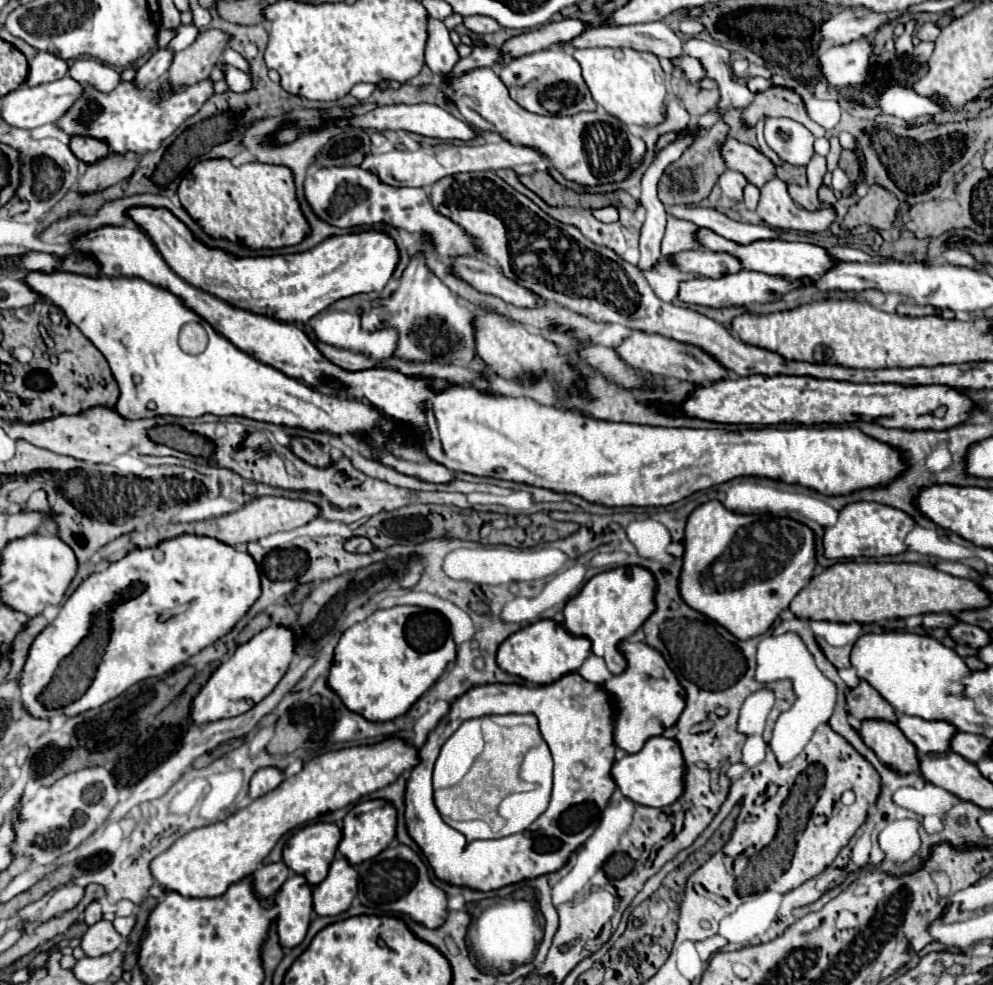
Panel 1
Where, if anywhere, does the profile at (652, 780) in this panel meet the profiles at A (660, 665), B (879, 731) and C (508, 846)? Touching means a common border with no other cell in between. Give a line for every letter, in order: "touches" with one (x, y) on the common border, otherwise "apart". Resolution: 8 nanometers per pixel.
A: touches (644, 745)
B: apart
C: touches (611, 776)

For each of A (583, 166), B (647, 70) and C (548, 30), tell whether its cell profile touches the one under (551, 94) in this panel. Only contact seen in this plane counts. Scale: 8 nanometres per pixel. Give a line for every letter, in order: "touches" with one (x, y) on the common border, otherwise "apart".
A: touches (535, 112)
B: touches (581, 75)
C: touches (531, 52)

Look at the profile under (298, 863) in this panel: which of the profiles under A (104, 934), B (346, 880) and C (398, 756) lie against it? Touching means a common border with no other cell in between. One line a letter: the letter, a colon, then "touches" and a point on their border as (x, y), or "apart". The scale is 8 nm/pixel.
A: apart
B: touches (327, 871)
C: touches (306, 823)

